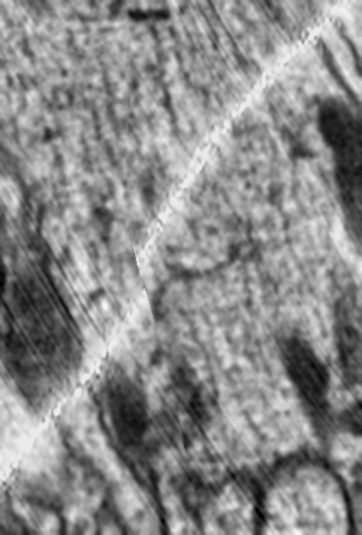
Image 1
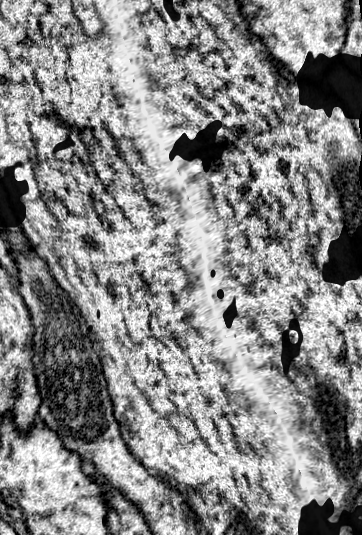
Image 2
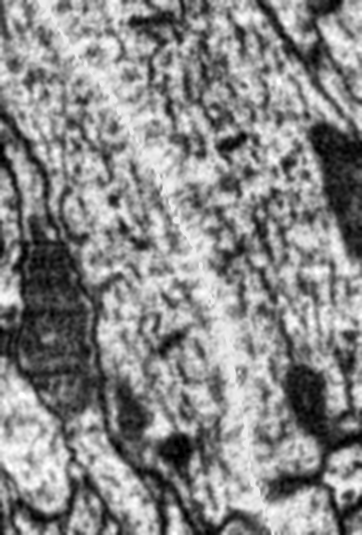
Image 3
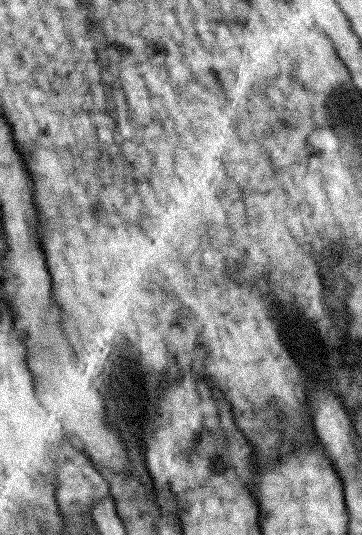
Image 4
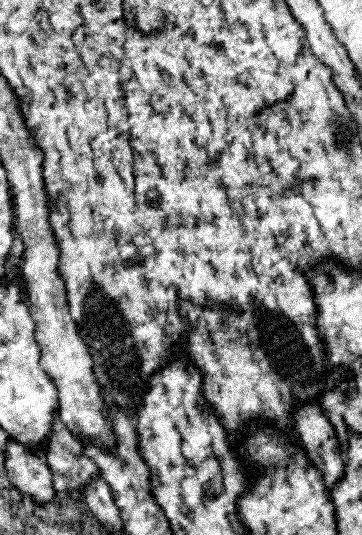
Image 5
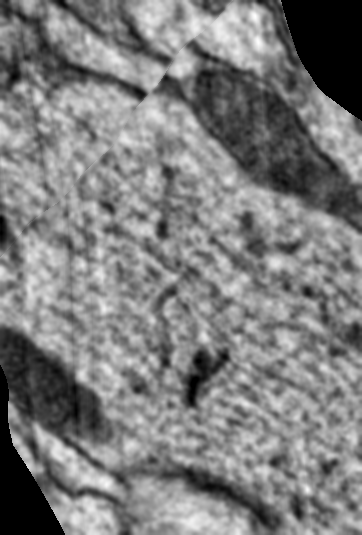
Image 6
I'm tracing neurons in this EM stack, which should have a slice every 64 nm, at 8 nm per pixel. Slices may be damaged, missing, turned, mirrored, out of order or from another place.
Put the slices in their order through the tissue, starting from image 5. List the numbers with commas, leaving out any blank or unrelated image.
5, 4, 1, 3, 6, 2

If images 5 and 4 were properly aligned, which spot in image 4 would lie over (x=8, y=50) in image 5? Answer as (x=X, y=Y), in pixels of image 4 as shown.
(x=1, y=76)

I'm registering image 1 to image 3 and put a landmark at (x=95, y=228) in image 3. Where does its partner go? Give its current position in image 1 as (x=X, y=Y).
(x=77, y=241)

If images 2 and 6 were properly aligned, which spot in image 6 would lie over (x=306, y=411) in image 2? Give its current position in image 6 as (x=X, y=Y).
(x=2, y=209)

